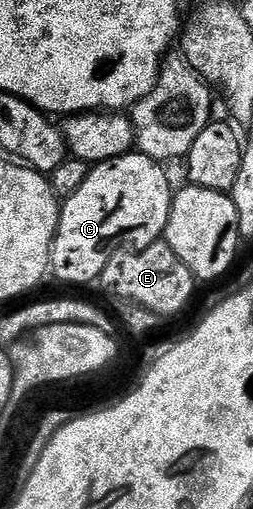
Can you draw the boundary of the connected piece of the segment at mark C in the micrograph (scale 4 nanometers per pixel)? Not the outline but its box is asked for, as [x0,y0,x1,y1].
[50,151,173,285]

